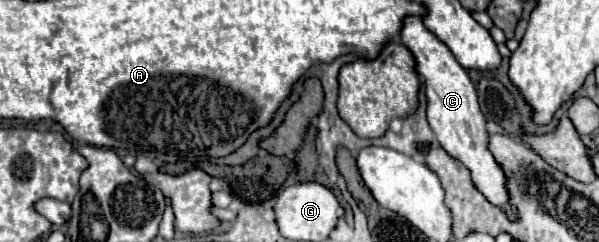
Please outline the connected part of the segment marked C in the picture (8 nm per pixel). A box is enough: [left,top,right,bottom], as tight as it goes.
[402,17,518,221]

